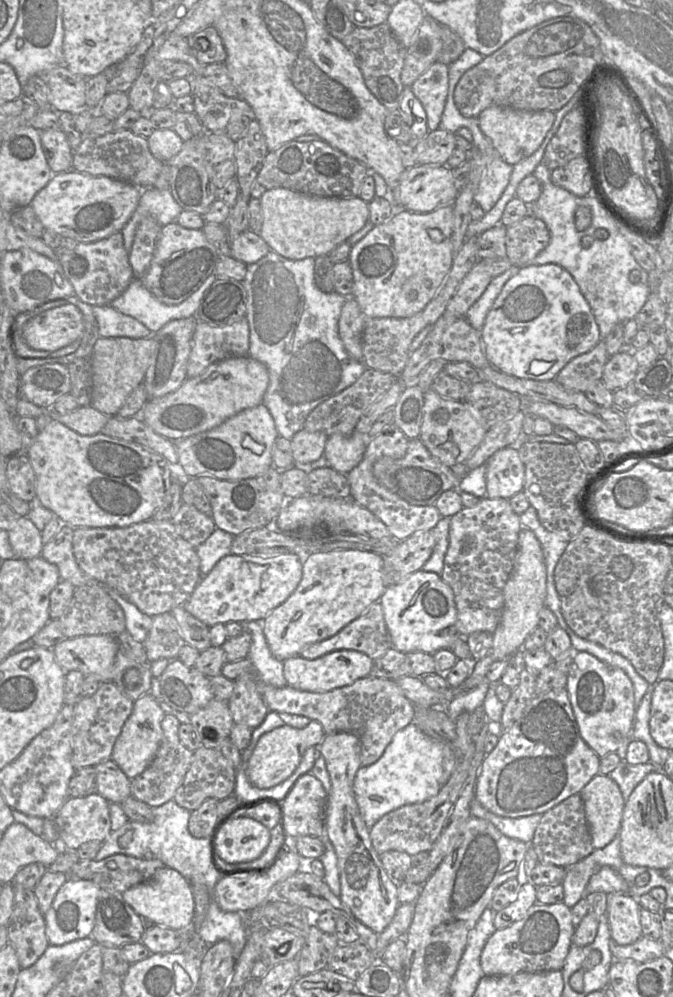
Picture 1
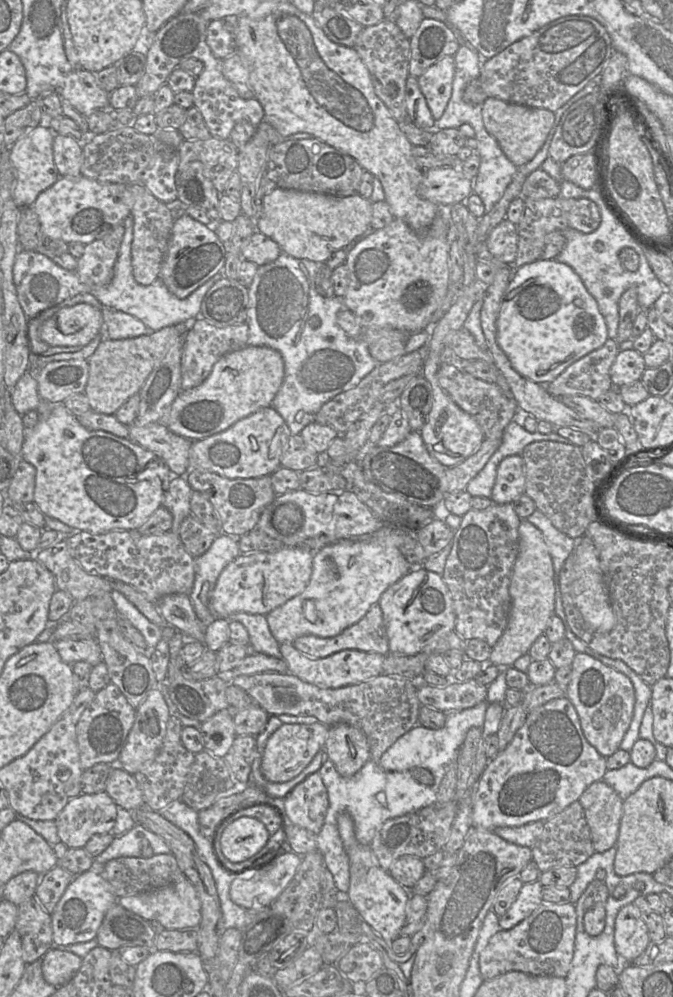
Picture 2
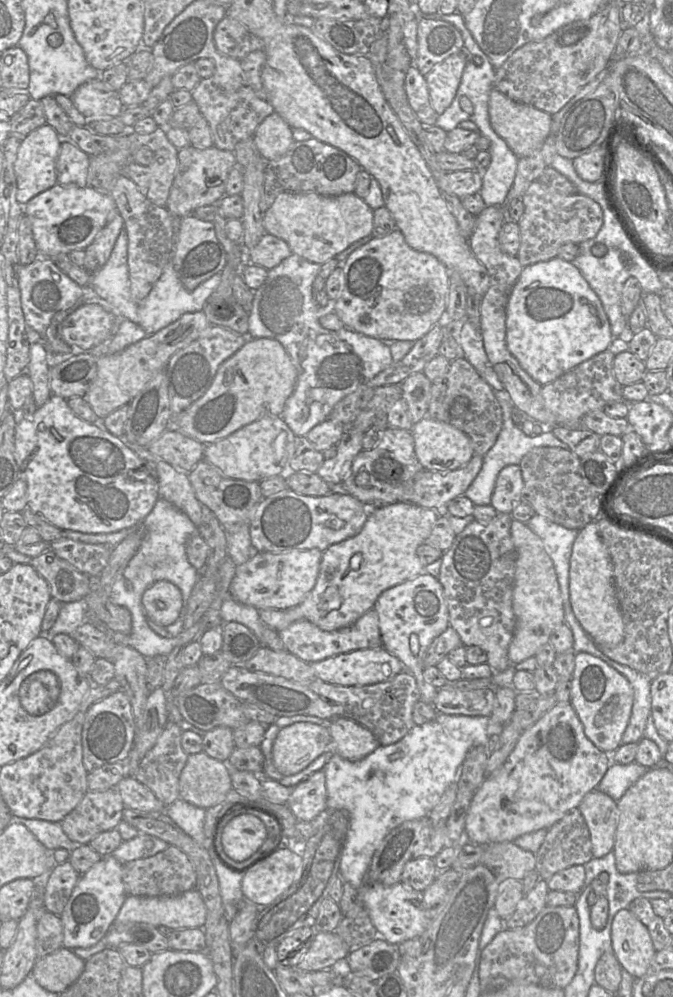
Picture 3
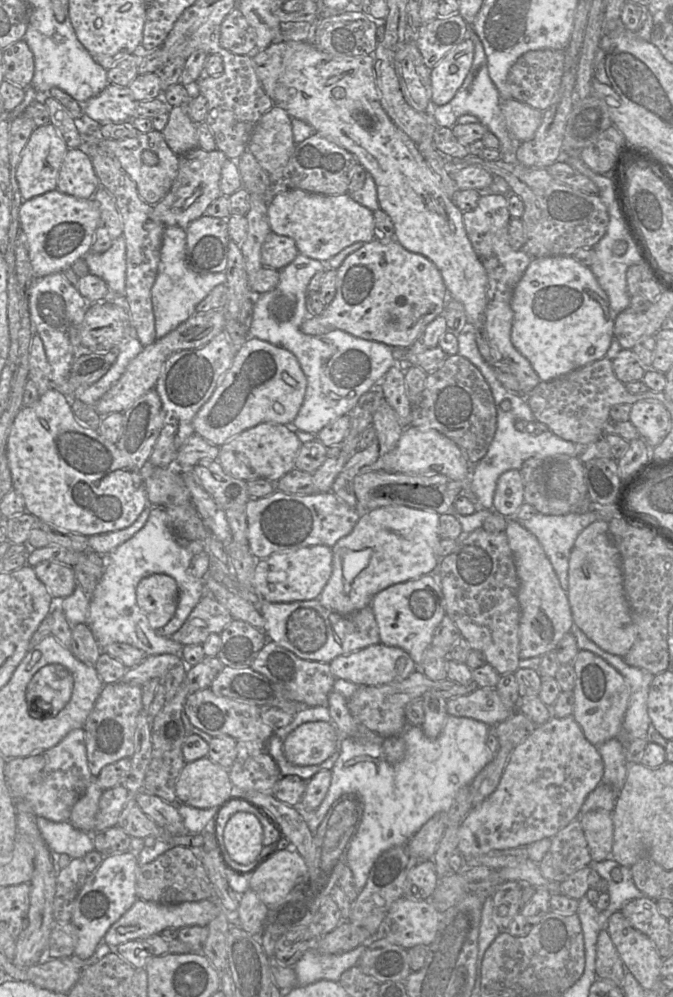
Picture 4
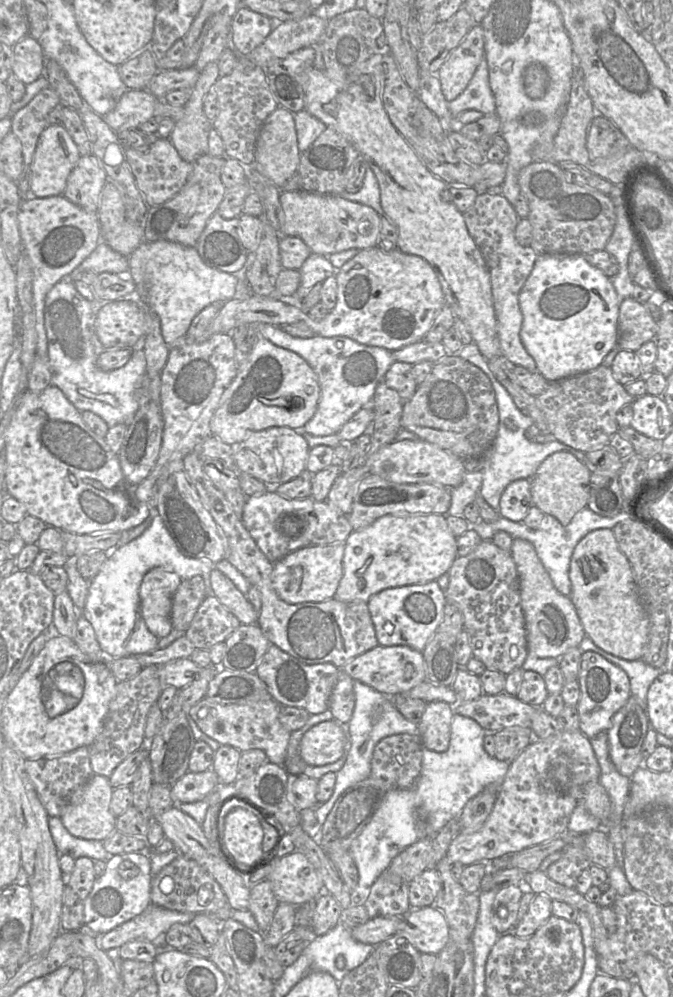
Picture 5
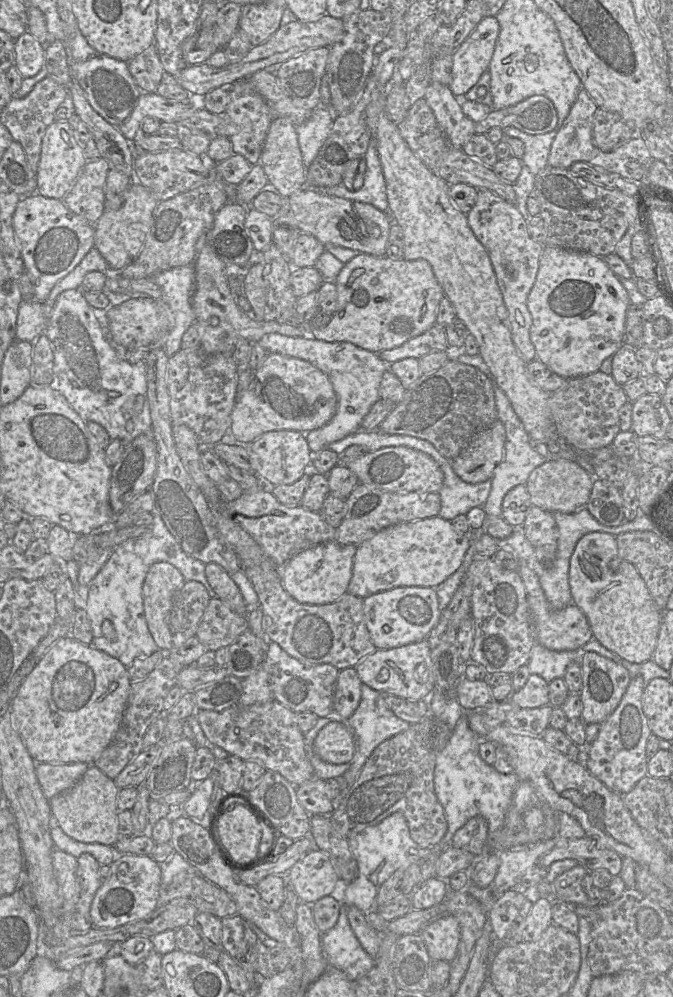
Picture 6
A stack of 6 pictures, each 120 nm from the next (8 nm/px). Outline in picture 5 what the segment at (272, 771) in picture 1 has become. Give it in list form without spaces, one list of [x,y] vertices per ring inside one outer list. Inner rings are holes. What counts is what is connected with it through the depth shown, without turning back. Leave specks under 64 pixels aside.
[[[334,719],[323,721],[310,728],[300,742],[300,755],[311,766],[332,764],[349,751],[345,725]]]

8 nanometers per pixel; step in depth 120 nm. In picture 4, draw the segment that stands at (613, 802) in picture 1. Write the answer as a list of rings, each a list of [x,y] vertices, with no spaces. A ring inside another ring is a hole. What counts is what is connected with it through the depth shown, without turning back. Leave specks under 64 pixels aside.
[[[598,809],[578,816],[593,862],[600,862],[612,854],[614,824],[612,812]]]

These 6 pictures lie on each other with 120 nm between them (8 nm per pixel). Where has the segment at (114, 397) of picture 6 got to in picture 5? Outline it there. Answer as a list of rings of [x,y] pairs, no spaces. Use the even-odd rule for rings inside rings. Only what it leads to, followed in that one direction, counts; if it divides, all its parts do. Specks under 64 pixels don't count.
[[[69,275],[57,282],[47,293],[44,305],[44,327],[48,343],[48,361],[51,367],[51,385],[59,388],[70,403],[80,412],[91,411],[112,427],[129,425],[141,406],[138,390],[144,385],[146,359],[143,350],[133,350],[130,360],[122,367],[102,371],[96,361],[102,349],[94,331],[94,306],[75,289]]]

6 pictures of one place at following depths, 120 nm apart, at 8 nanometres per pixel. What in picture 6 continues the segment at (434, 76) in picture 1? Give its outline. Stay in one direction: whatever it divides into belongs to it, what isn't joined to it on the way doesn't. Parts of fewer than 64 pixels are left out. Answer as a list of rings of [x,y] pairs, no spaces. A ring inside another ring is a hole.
[[[495,16],[484,17],[471,35],[455,50],[452,55],[452,82],[450,90],[455,96],[466,94],[489,69],[494,53],[500,26]]]

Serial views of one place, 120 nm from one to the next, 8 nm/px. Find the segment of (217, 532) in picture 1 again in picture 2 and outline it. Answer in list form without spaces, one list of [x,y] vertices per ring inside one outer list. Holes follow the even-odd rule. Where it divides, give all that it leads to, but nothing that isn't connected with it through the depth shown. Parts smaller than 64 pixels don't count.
[[[221,533],[204,554],[195,558],[195,579],[189,597],[197,617],[206,626],[215,620],[209,602],[216,581],[222,570],[240,554],[238,539]]]

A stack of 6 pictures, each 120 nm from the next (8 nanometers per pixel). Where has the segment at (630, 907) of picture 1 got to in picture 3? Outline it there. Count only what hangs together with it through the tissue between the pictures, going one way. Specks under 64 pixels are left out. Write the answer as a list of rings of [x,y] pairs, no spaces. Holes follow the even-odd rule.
[[[628,908],[619,910],[612,922],[611,941],[613,952],[621,966],[634,978],[640,978],[651,970],[655,956],[651,935]]]

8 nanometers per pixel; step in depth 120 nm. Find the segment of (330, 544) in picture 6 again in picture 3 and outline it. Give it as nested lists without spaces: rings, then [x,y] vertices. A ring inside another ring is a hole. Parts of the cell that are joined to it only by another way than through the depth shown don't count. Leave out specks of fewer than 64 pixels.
[[[313,548],[285,552],[254,552],[245,563],[236,567],[229,593],[240,603],[257,609],[286,609],[302,602],[313,589],[320,568],[322,551]]]

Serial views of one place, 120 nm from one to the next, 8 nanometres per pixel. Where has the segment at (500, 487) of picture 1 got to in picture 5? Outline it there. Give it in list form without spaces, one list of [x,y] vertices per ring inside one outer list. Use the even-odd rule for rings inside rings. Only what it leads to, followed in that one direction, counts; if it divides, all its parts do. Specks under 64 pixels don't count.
[[[518,479],[504,489],[498,513],[508,520],[522,522],[531,506],[530,479]]]

